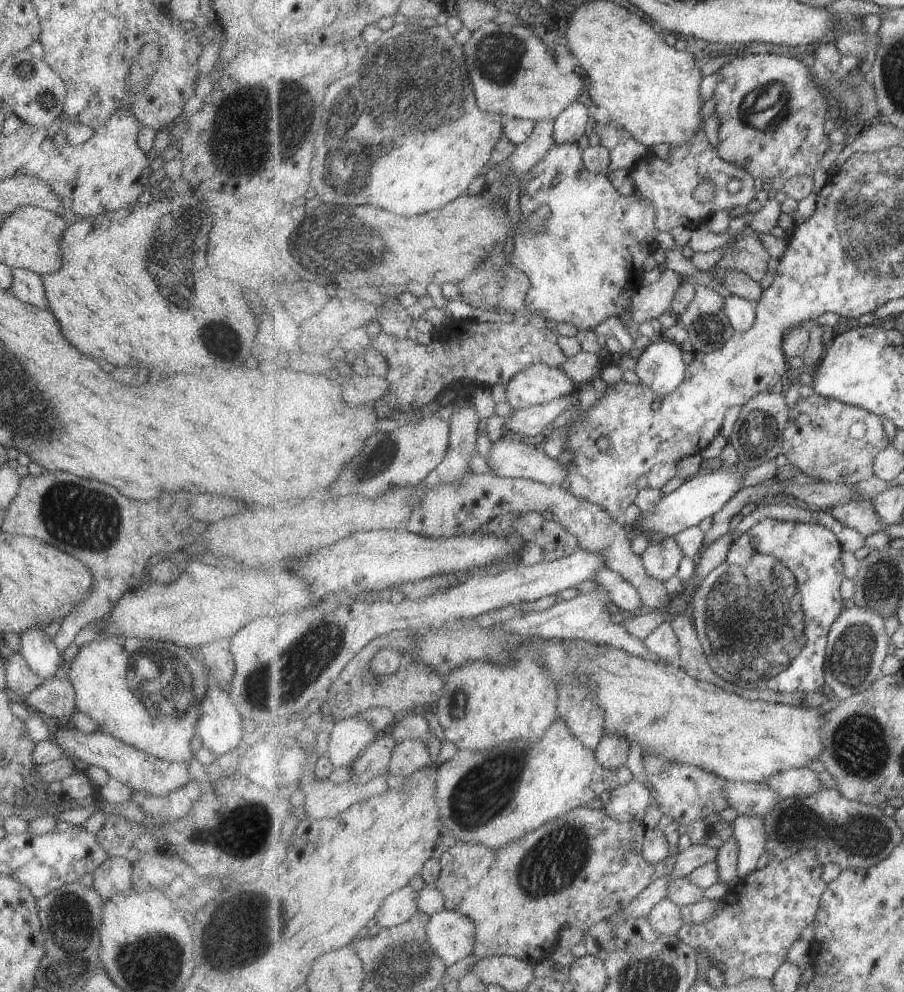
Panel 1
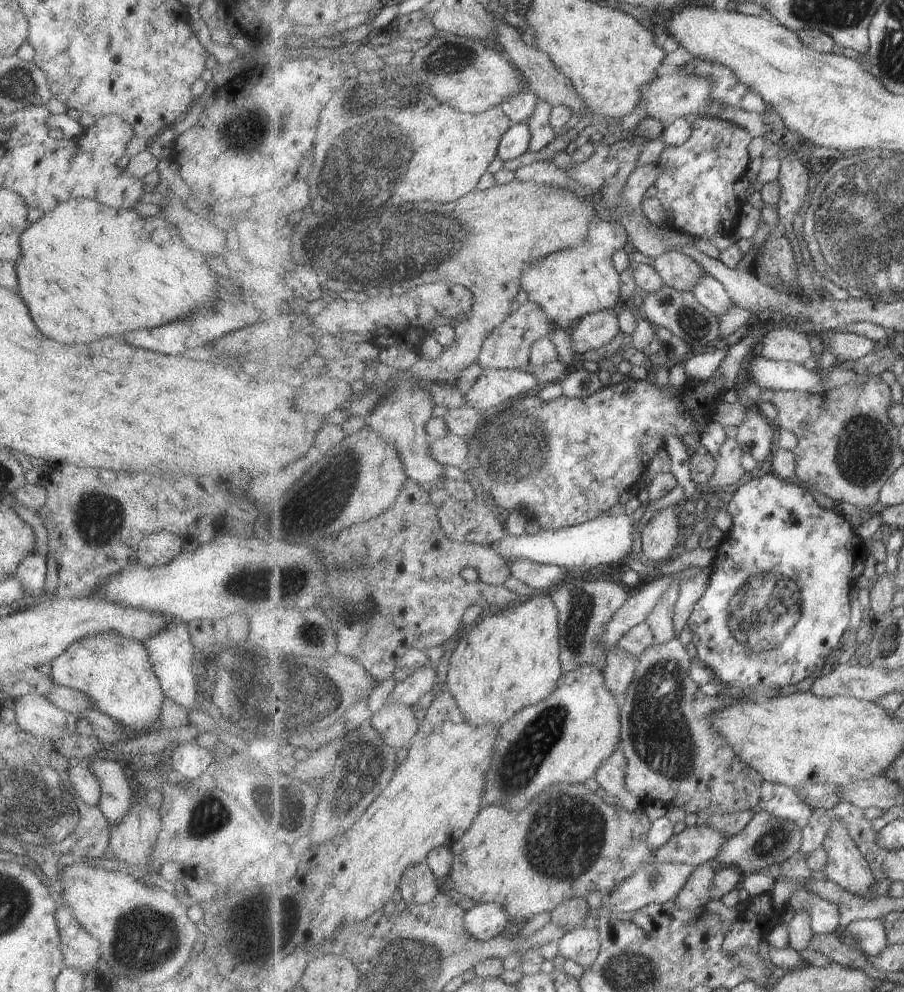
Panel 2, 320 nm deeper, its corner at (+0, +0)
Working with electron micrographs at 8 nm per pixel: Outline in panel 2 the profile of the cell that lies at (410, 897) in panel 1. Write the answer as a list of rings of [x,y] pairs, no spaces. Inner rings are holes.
[[[425,862],[408,866],[400,882],[398,898],[407,905],[422,905],[431,902],[440,892],[439,880]]]

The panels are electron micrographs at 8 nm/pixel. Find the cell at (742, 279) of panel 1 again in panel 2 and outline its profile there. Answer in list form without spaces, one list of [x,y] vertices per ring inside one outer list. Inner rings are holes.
[[[665,251],[654,260],[664,284],[678,291],[691,291],[697,280],[709,275],[692,257],[681,251]]]

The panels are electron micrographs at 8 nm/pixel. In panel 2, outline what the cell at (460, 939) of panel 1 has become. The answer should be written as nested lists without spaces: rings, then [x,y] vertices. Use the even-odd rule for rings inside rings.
[[[479,903],[474,909],[466,911],[464,925],[469,934],[483,942],[499,936],[509,926],[511,920],[512,918],[502,904]]]

